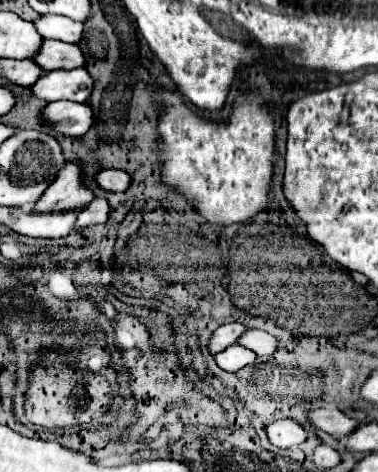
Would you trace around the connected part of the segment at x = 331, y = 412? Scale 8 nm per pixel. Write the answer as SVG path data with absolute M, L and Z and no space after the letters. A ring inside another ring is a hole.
M335 406L313 410L309 416L311 416L311 420L317 428L321 428L327 434L333 434L333 436L345 436L345 434L353 432L359 426L359 422L355 418L351 418L349 414L337 410Z

